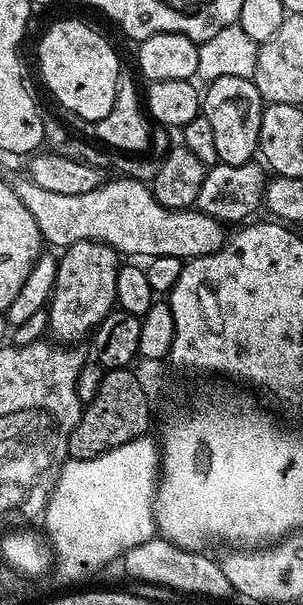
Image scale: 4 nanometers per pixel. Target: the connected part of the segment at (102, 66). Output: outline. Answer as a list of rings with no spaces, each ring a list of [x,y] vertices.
[[[81,20],[55,21],[37,44],[37,64],[41,67],[42,82],[71,115],[96,122],[111,114],[123,64],[108,38],[100,36],[91,25]]]

